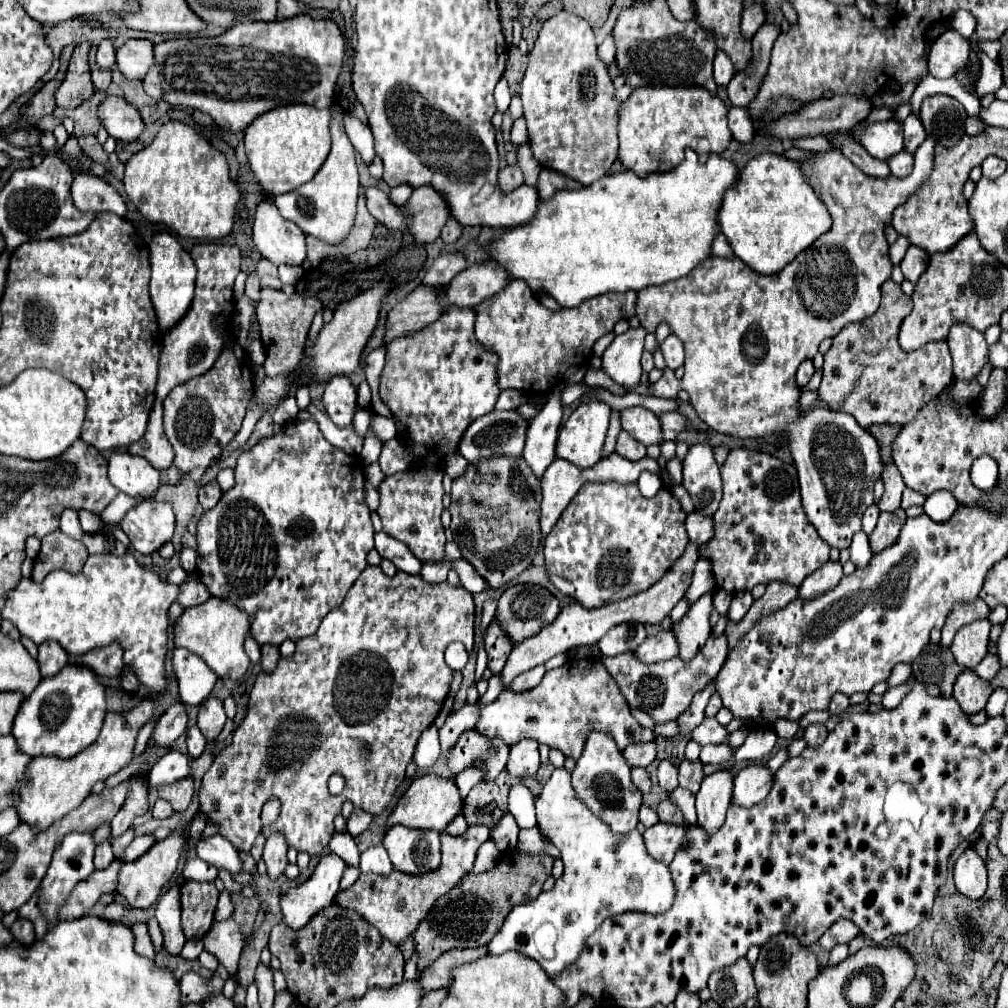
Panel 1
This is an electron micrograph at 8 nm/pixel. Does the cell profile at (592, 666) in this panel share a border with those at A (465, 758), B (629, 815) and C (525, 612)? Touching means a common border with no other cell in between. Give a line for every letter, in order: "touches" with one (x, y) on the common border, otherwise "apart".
A: touches (483, 734)
B: touches (604, 733)
C: apart

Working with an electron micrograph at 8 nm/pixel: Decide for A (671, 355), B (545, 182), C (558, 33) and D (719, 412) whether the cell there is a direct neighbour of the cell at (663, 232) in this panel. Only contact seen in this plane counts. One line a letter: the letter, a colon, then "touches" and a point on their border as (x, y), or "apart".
A: apart
B: touches (561, 189)
C: touches (596, 180)
D: touches (675, 280)

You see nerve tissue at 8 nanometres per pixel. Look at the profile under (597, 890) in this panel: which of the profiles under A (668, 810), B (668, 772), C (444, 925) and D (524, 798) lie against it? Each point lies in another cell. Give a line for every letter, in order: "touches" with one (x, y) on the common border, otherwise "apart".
A: apart
B: apart
C: touches (508, 914)
D: touches (535, 812)

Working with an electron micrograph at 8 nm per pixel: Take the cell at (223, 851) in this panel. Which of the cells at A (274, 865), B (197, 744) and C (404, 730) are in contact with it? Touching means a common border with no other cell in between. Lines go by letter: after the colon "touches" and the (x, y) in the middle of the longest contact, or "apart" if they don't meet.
A: apart
B: apart
C: touches (229, 840)

